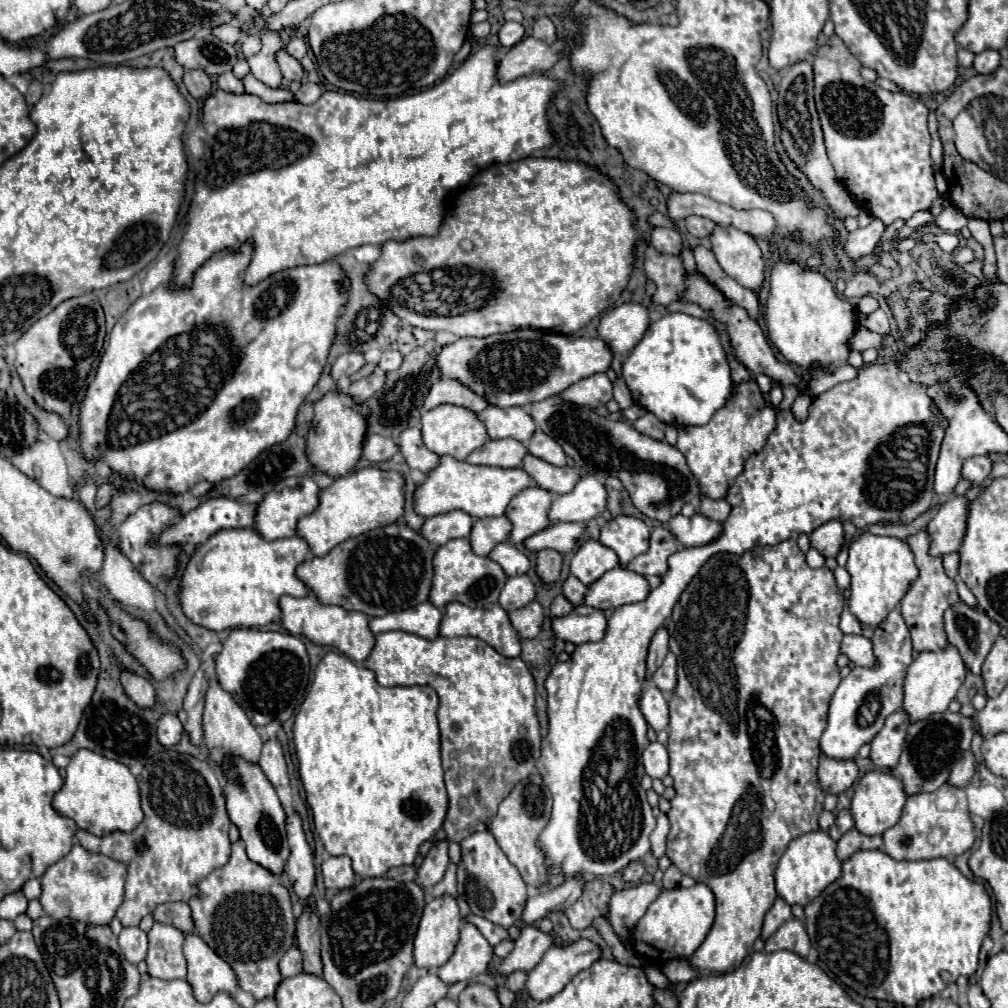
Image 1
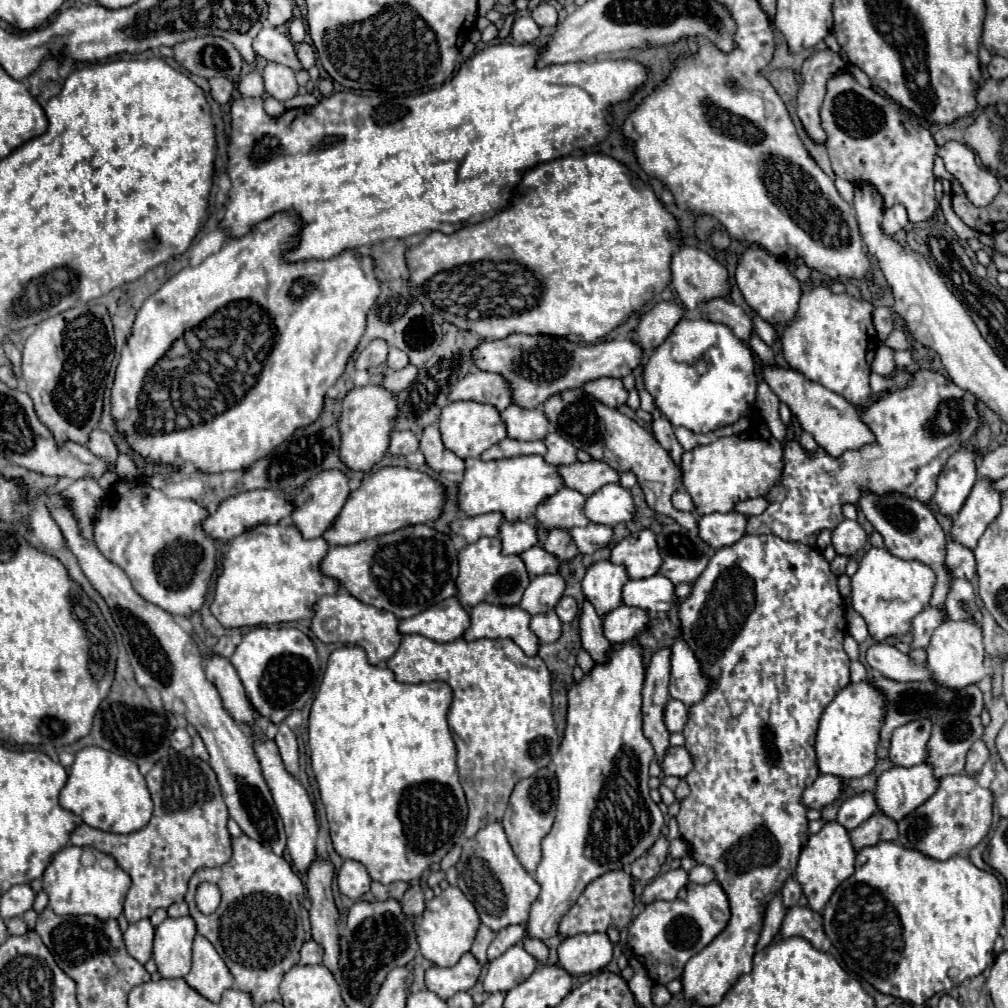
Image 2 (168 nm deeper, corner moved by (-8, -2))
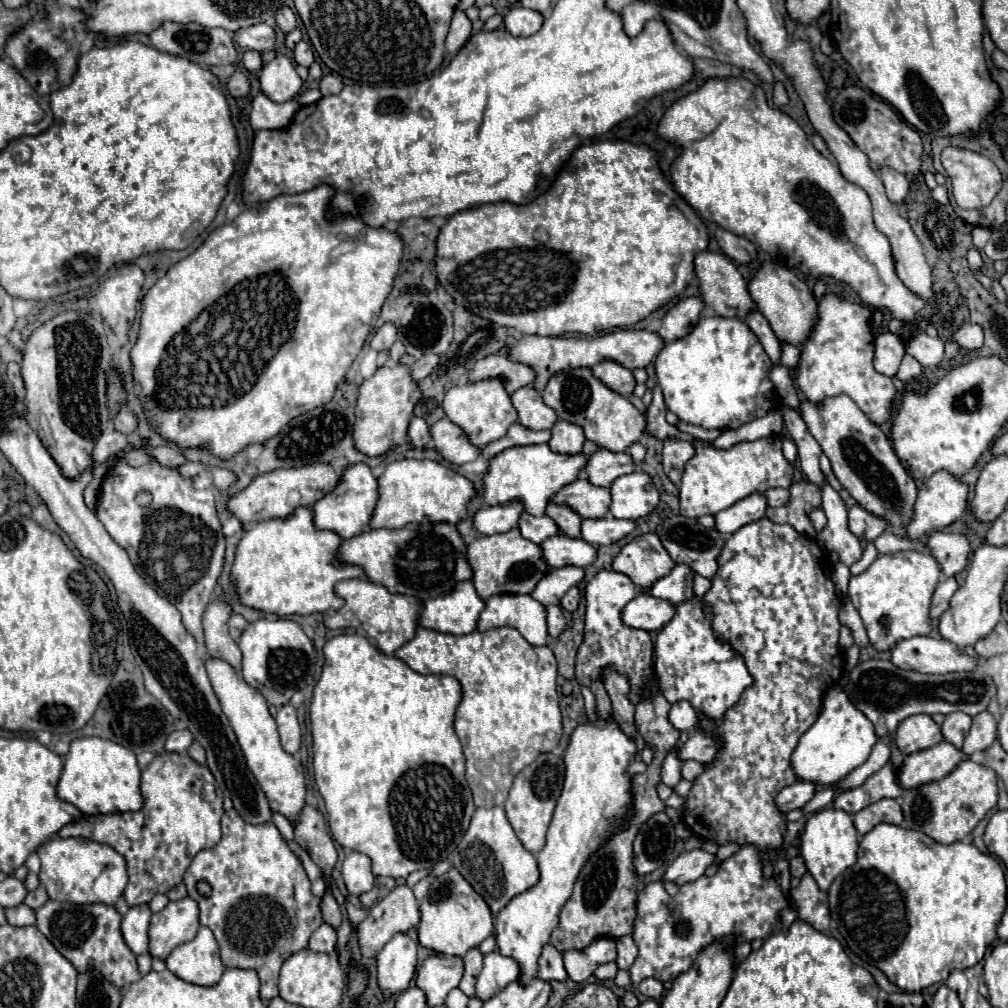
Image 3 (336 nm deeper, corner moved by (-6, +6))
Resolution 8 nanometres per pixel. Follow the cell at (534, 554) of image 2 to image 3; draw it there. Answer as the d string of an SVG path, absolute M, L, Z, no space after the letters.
M550 536L540 544L542 556L550 568L562 566L588 566L596 558L596 548L586 544L582 538L568 538L568 536Z

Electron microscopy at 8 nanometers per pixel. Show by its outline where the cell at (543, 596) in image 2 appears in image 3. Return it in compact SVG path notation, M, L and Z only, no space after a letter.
M564 566L550 570L532 590L532 598L538 600L540 604L560 604L562 596L566 594L568 588L576 586L584 578L584 570L578 566Z

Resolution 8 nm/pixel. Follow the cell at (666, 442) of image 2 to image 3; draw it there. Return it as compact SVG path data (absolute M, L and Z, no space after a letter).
M666 438L664 450L662 450L662 464L666 476L678 486L684 464L694 456L694 446L690 442L678 440L678 438Z

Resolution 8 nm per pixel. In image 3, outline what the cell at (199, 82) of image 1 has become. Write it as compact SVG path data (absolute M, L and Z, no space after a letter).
M234 72L234 74L228 78L226 88L228 88L228 92L230 92L234 98L246 98L246 96L250 94L248 76L242 74L242 72Z

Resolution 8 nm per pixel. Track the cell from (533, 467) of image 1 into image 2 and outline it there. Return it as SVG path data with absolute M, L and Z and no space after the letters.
M590 460L590 462L574 462L570 466L560 466L560 476L564 478L564 484L568 488L578 490L584 496L590 496L598 492L602 486L610 482L618 482L620 476L614 468L600 460Z

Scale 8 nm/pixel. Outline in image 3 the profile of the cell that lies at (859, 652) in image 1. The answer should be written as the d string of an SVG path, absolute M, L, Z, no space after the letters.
M914 636L910 640L896 642L890 650L890 662L902 670L916 670L924 674L966 672L976 666L974 658L966 652L958 652L954 644L928 636Z

